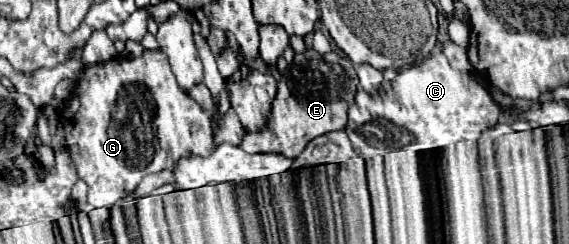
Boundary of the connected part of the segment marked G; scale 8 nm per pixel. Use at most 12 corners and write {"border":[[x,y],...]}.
{"border":[[162,50],[86,66],[60,112],[88,204],[210,156]]}

